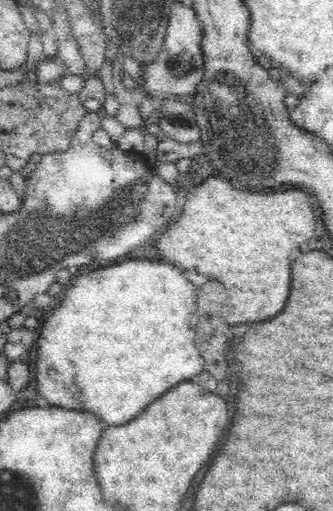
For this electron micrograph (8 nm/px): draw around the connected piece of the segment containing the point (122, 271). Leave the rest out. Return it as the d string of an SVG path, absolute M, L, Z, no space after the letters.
M125 260L121 264L114 264L113 266L107 266L107 268L99 267L97 270L89 272L89 274L76 275L65 287L65 296L63 296L61 304L53 310L53 314L43 324L39 340L35 340L37 344L35 350L37 350L38 354L36 361L37 394L43 396L53 406L93 412L104 423L104 428L107 428L107 424L121 426L121 424L133 420L155 398L159 398L161 392L167 392L175 384L189 381L189 378L193 378L193 376L197 376L199 372L203 371L204 359L200 354L200 350L195 348L195 326L198 326L195 286L181 274L179 268L175 268L171 264L151 262L151 260Z

